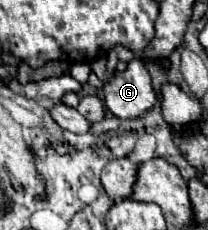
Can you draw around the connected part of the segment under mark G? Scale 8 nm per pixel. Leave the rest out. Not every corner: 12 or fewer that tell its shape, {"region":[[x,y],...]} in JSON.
{"region":[[142,59],[104,83],[104,103],[136,119],[156,103]]}

